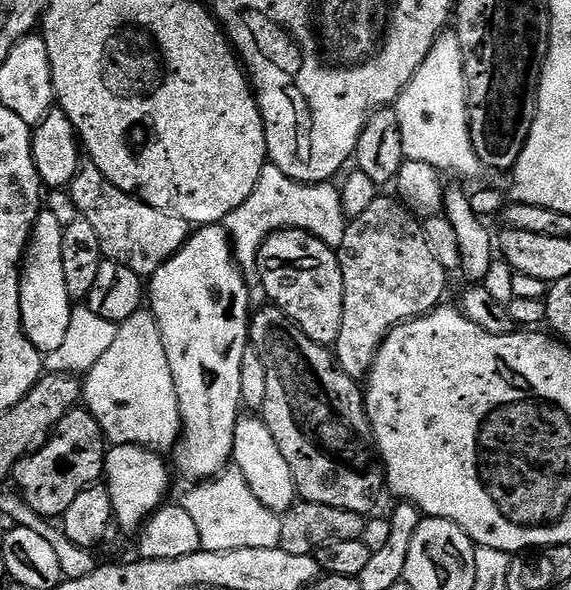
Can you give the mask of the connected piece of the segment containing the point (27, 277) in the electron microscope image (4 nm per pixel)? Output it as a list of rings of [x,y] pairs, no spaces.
[[[43,211],[37,216],[29,236],[29,245],[21,266],[21,326],[42,355],[57,350],[67,339],[75,305],[69,299],[67,279],[63,275],[63,231],[65,225],[55,214]]]

